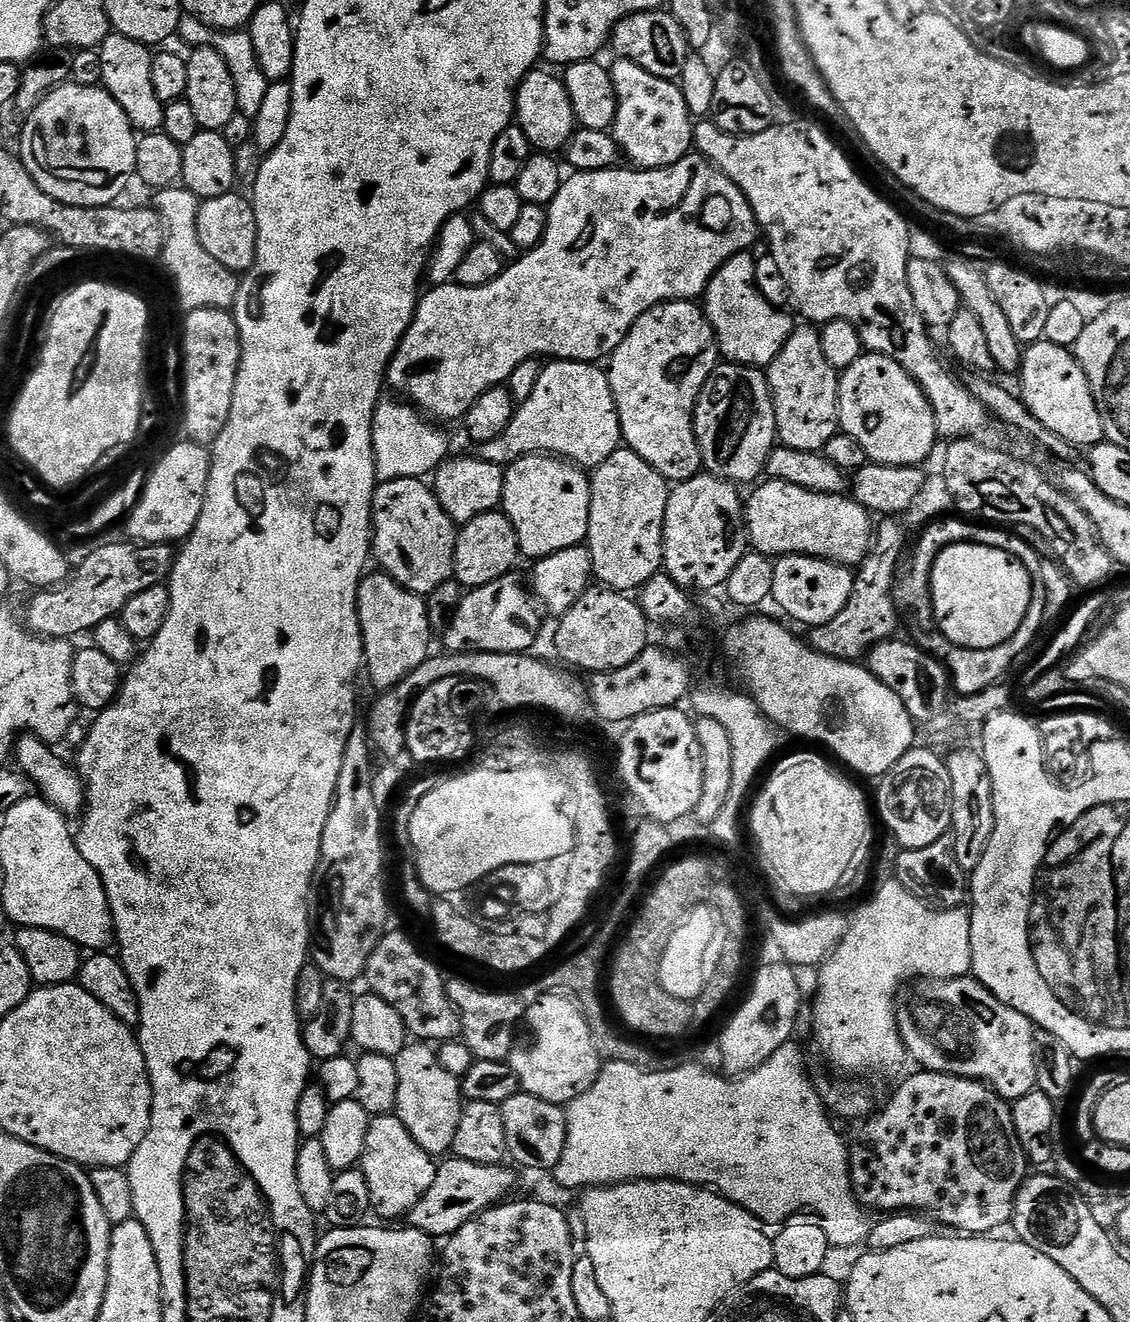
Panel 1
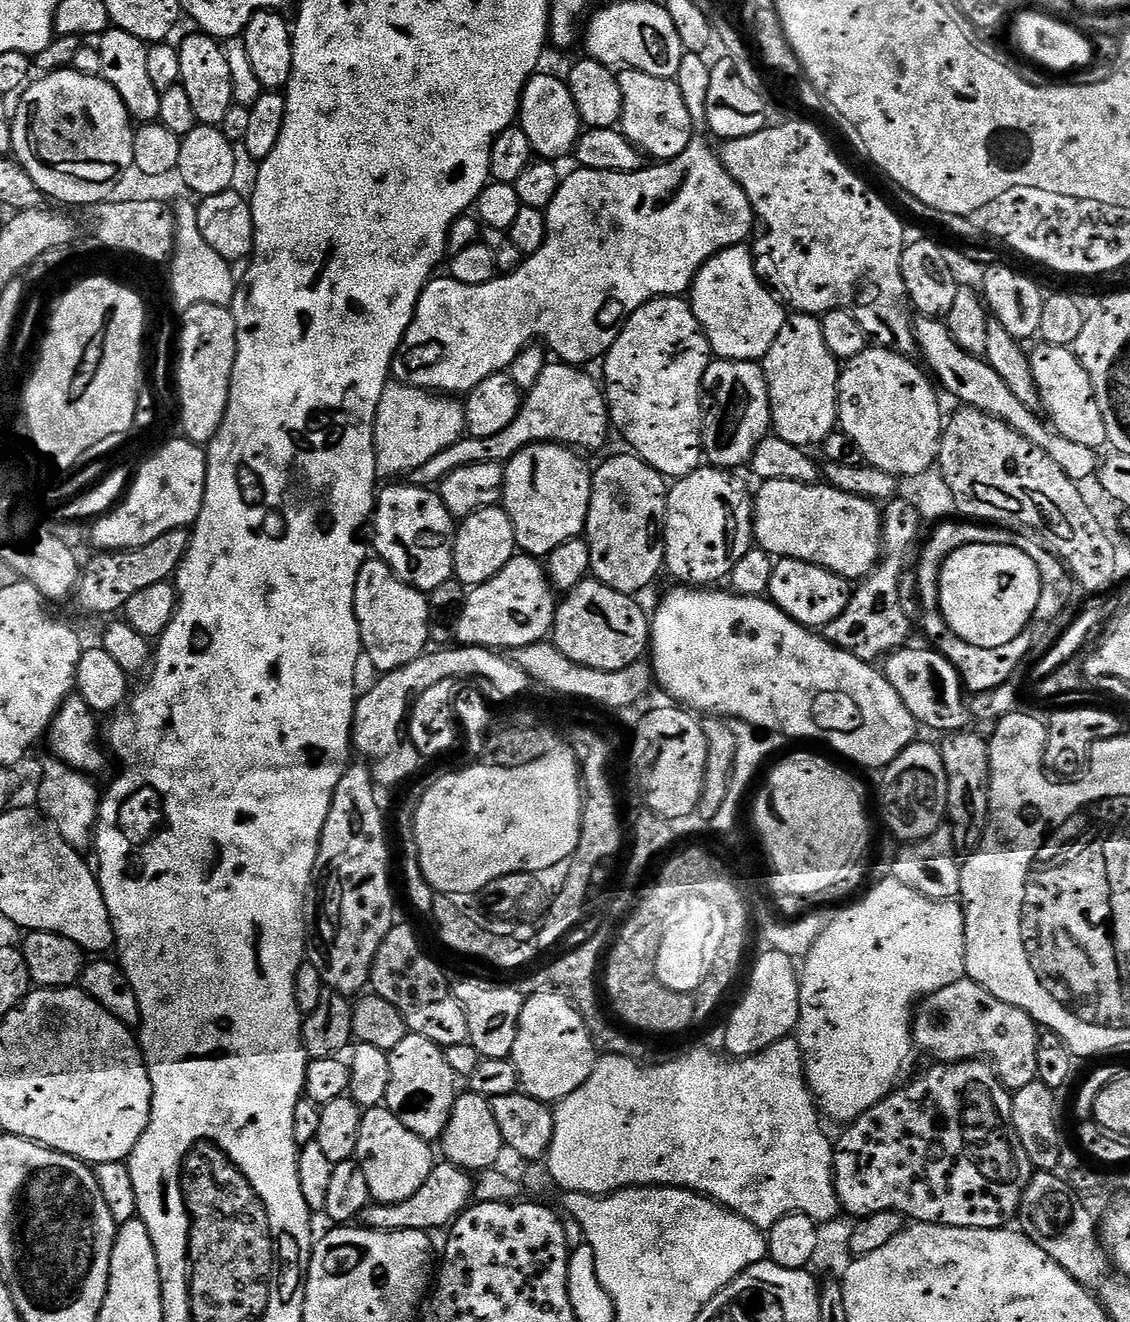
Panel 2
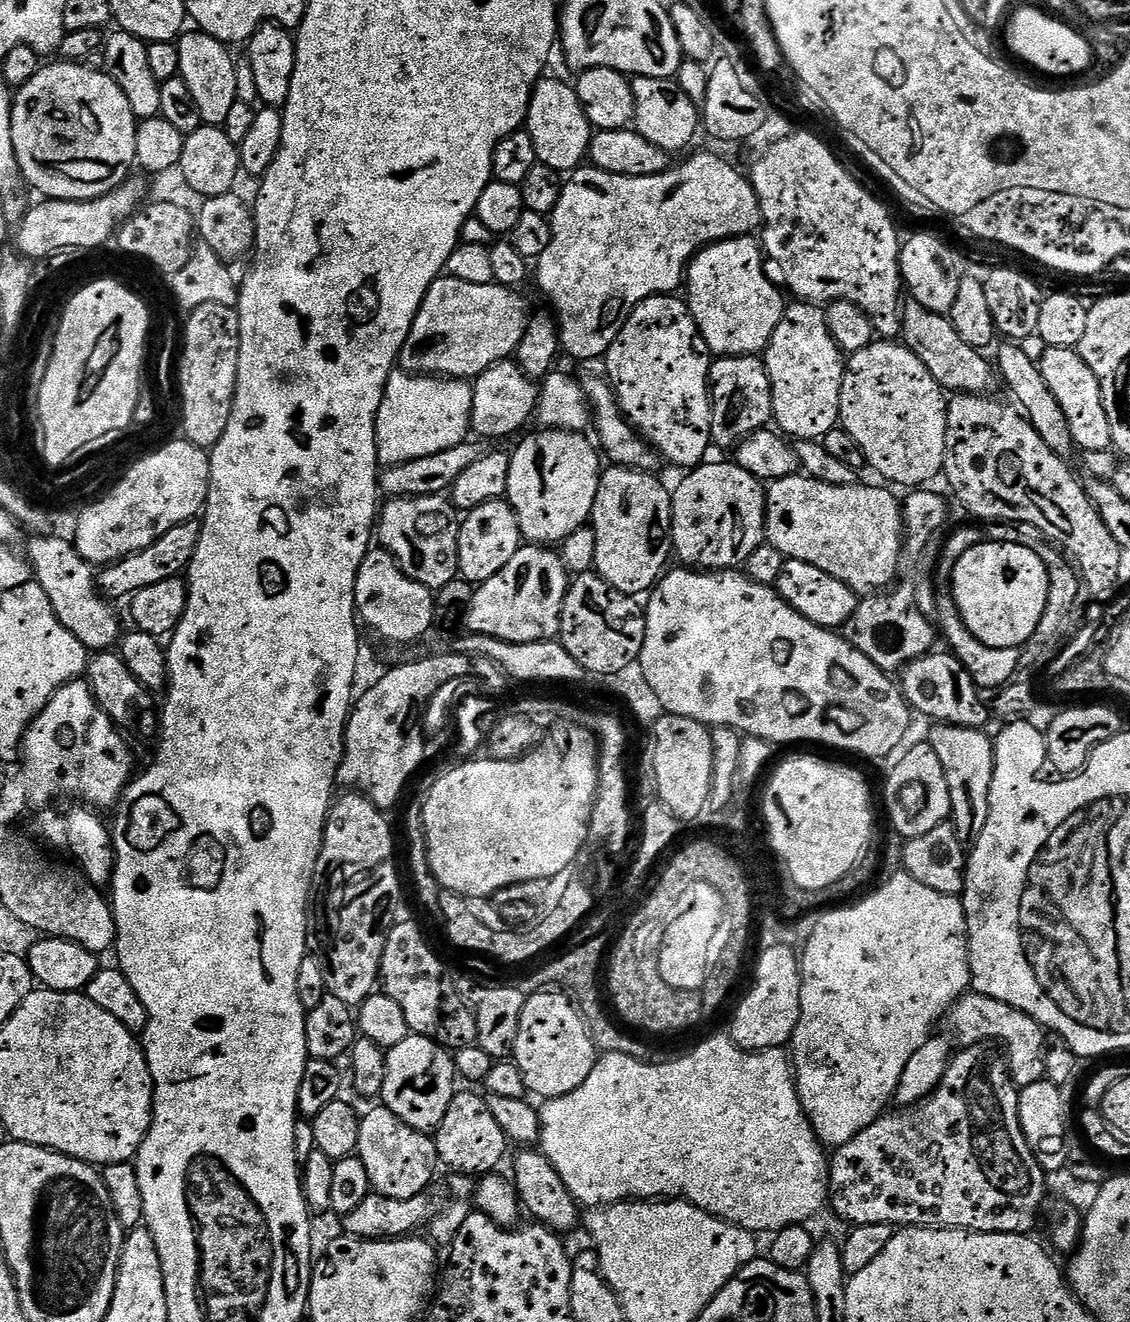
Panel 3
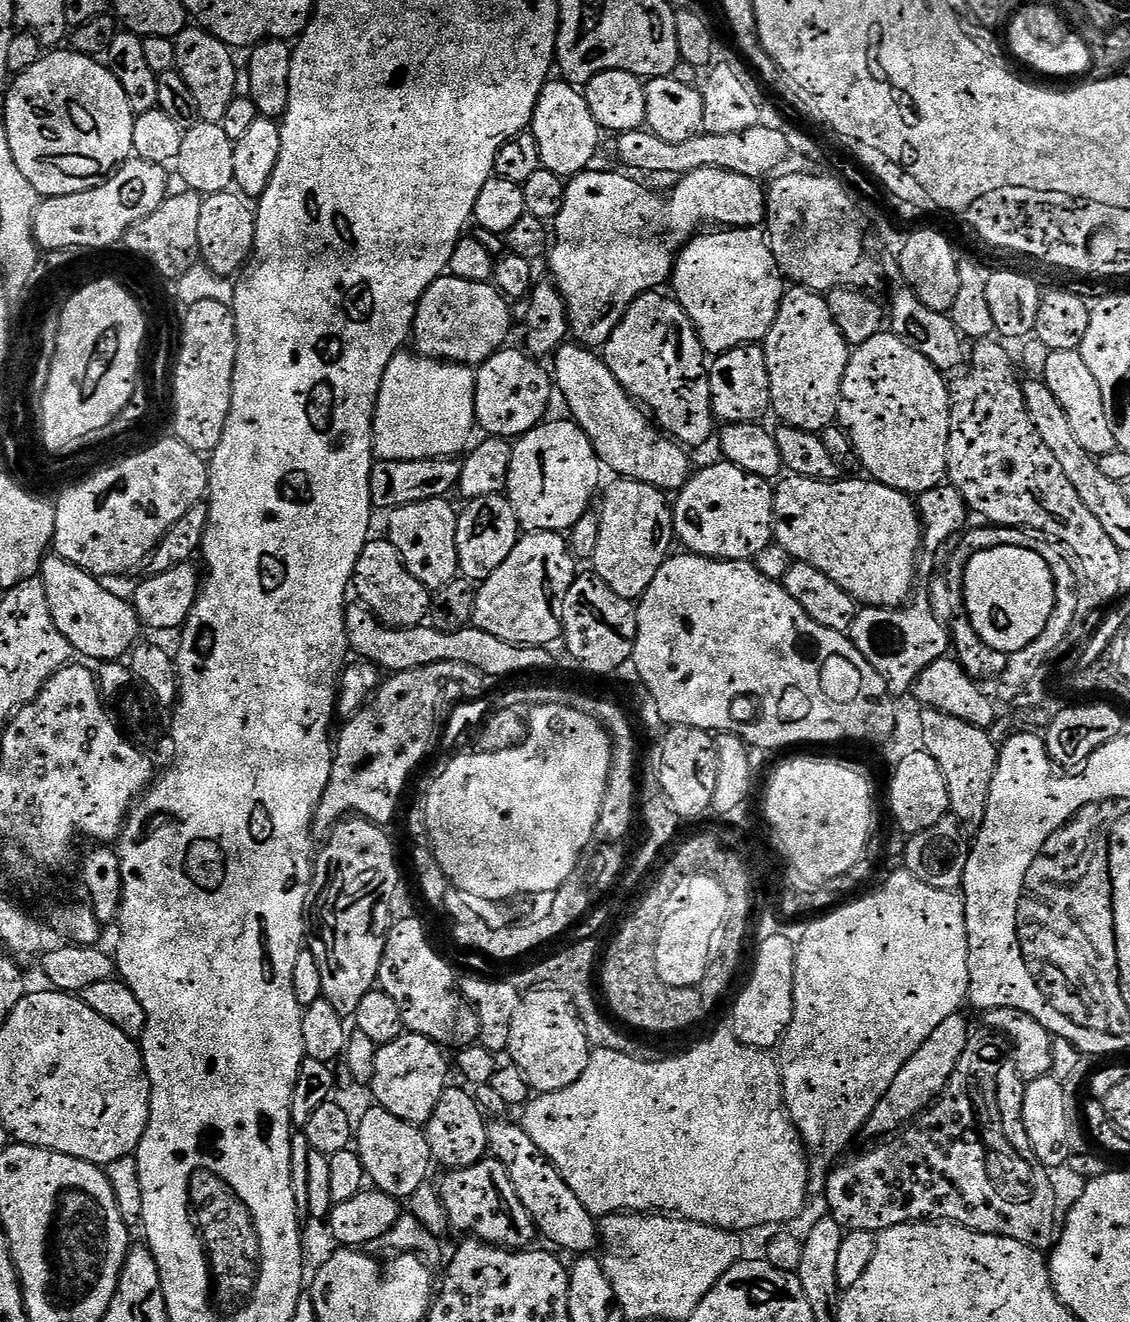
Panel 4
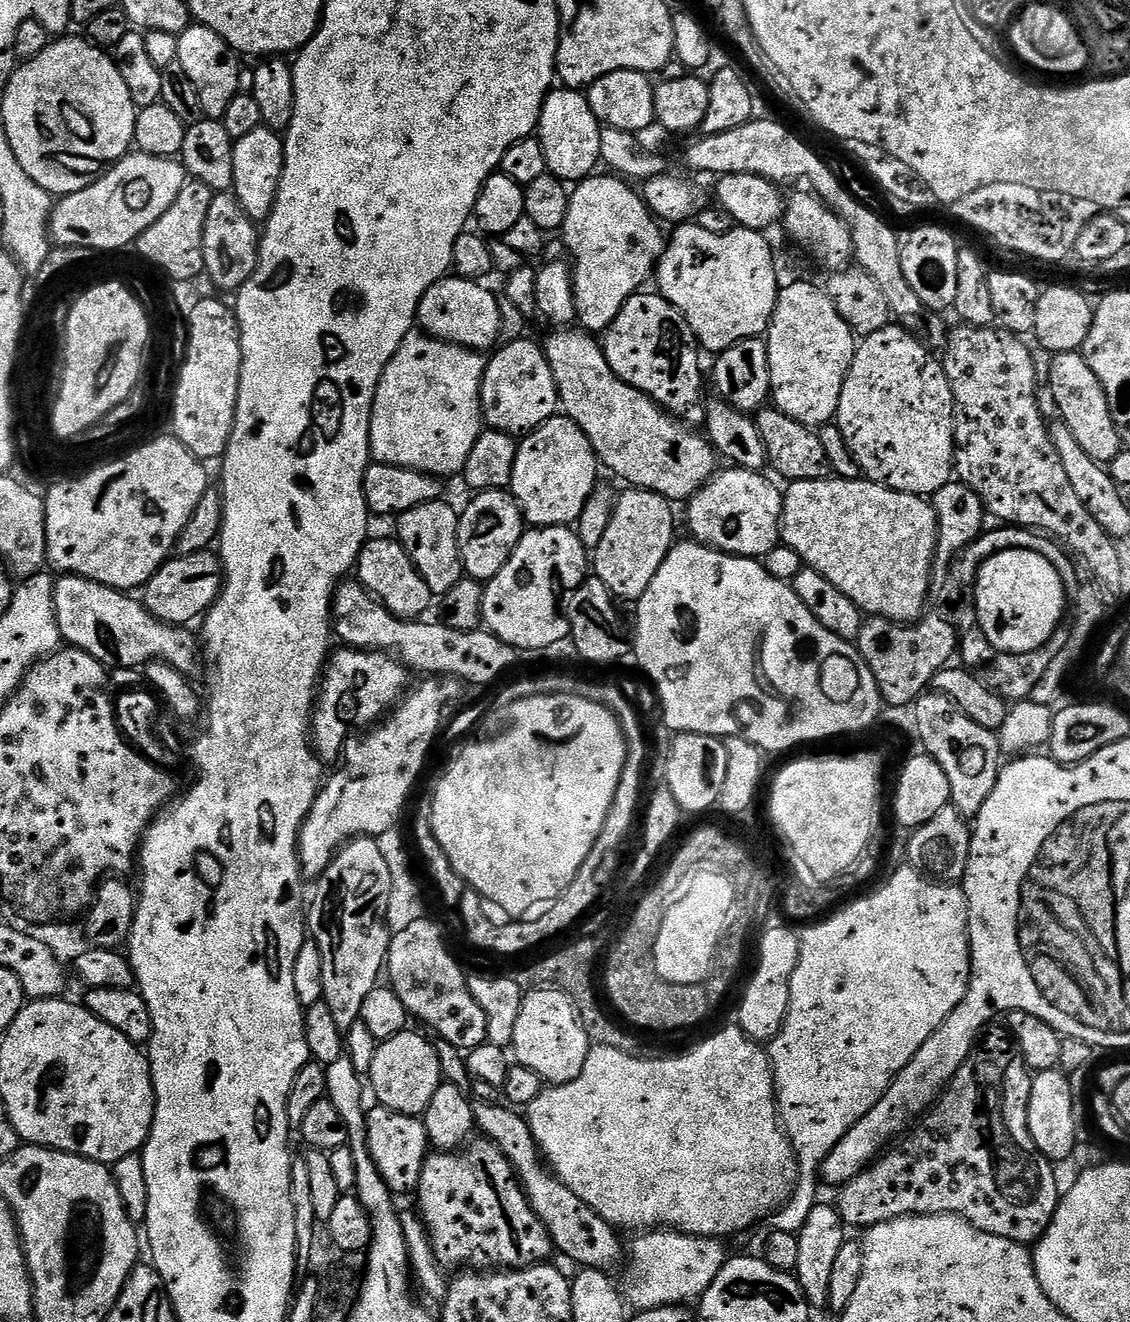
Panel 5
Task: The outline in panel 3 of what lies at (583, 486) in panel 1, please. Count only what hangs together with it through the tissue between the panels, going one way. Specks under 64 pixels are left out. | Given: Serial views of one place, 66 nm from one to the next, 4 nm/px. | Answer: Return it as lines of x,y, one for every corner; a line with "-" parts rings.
550,428
536,430
533,436
527,436
516,449
511,449
506,499
516,511
521,537
527,543
556,546
591,521
594,502
598,498
602,456
584,432

